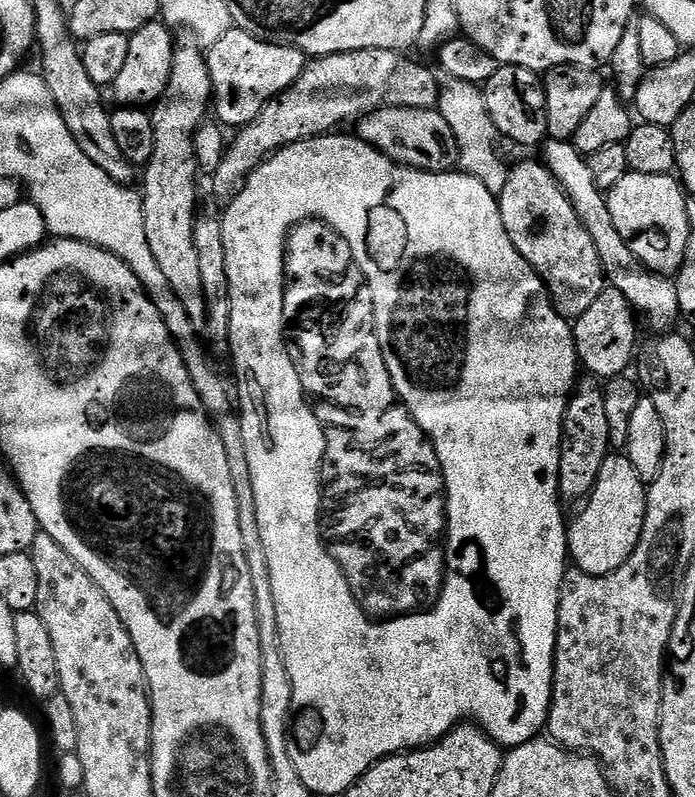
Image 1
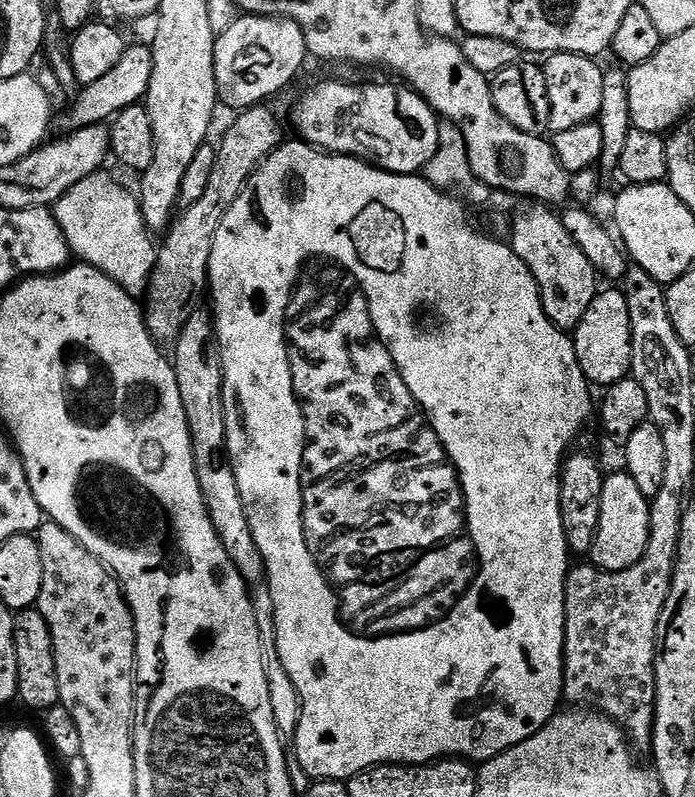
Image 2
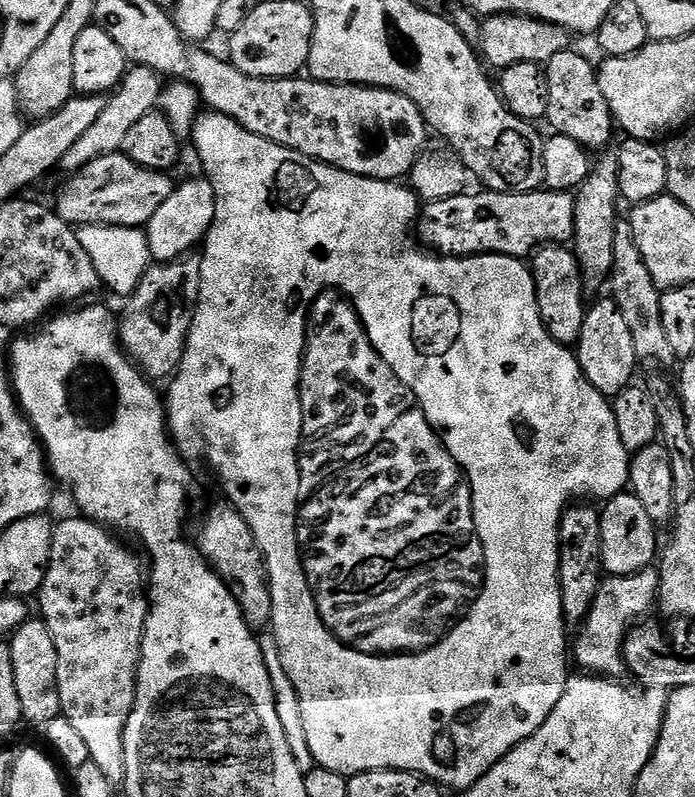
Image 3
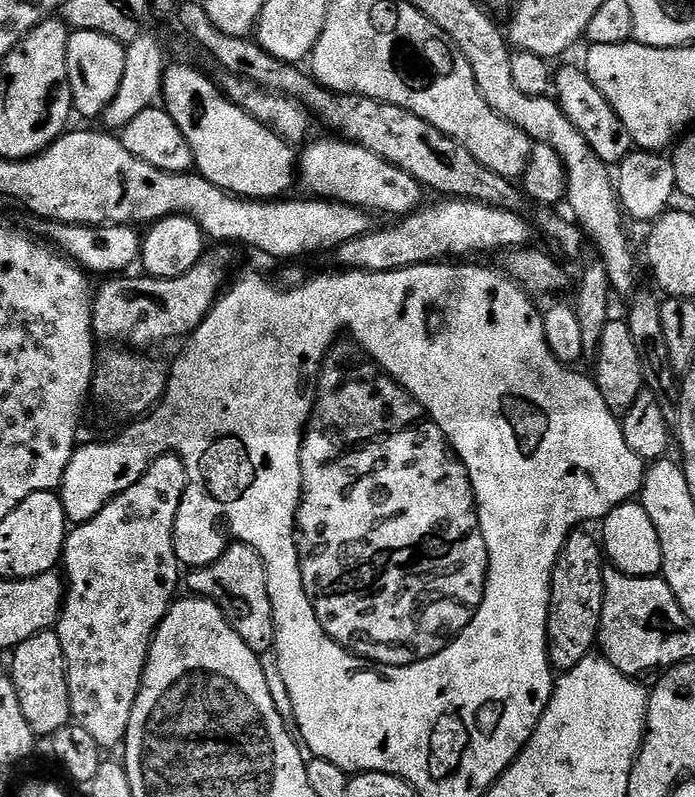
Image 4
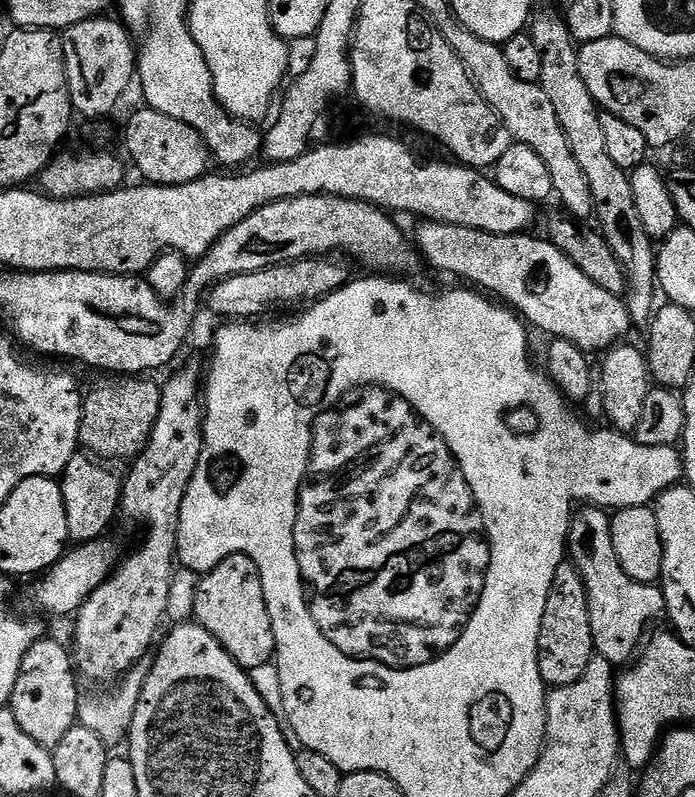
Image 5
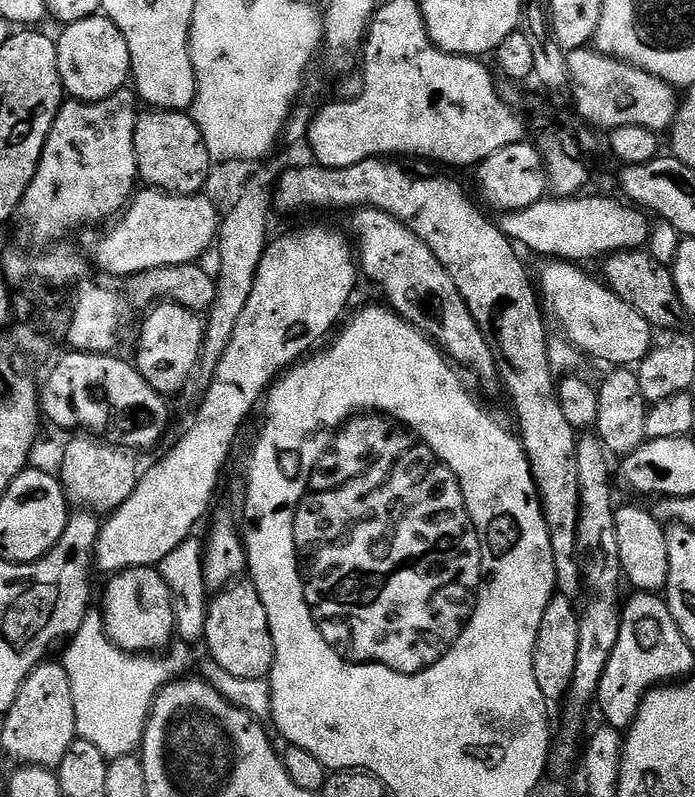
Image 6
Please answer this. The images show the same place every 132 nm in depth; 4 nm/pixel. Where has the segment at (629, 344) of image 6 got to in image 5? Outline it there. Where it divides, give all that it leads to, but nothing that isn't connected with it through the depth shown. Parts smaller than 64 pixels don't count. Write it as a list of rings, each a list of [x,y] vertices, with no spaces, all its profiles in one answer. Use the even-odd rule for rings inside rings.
[[[436,220],[417,224],[420,225],[414,244],[425,265],[449,272],[460,279],[457,281],[499,298],[548,338],[565,340],[589,354],[600,354],[621,343],[627,337],[624,335],[633,331],[627,303],[592,282],[547,238],[533,234],[486,234],[486,230],[439,224]]]

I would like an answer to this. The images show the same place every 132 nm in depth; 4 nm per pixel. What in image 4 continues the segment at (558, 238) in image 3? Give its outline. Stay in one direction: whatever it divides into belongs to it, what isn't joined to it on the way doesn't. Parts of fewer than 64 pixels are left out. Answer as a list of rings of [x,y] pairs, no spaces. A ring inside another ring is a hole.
[[[444,198],[441,204],[421,207],[403,217],[397,228],[382,228],[354,238],[335,249],[339,267],[358,272],[397,272],[415,264],[430,264],[445,258],[468,258],[471,252],[492,252],[495,248],[515,250],[531,245],[534,228],[524,214],[491,208],[473,200]]]

